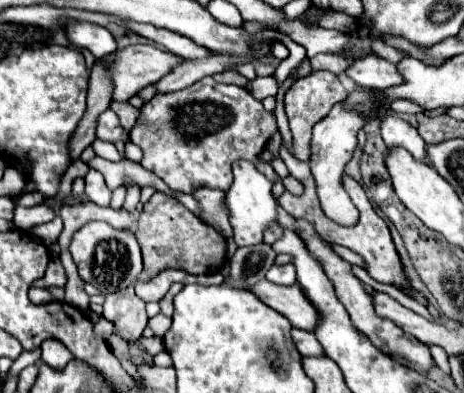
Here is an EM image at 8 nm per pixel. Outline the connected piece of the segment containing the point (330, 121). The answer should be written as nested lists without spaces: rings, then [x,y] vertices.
[[[335,104],[329,116],[313,126],[309,166],[317,182],[317,196],[319,196],[323,212],[341,226],[355,226],[359,218],[359,210],[353,206],[349,194],[343,188],[343,168],[351,160],[351,154],[357,146],[357,130],[361,130],[365,122],[367,120],[361,118],[361,114],[355,114],[355,112],[351,114],[343,108],[343,104]]]

